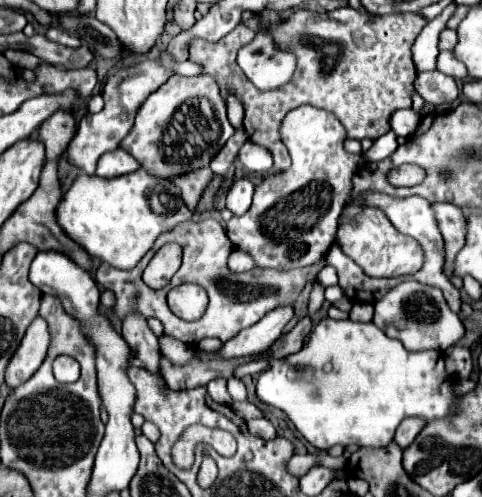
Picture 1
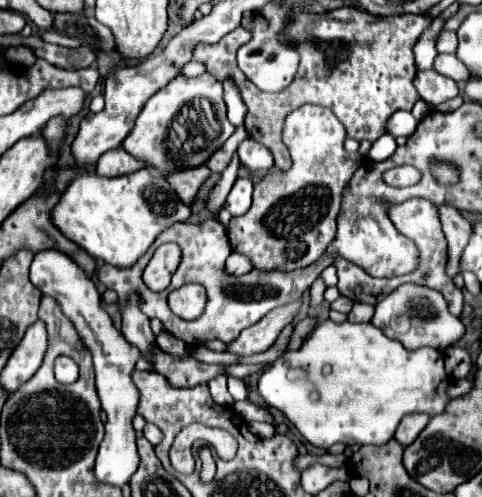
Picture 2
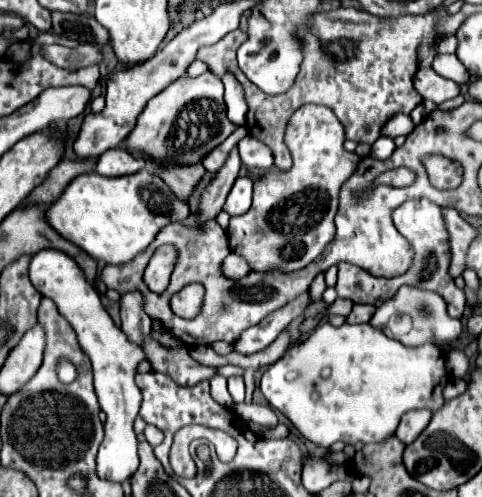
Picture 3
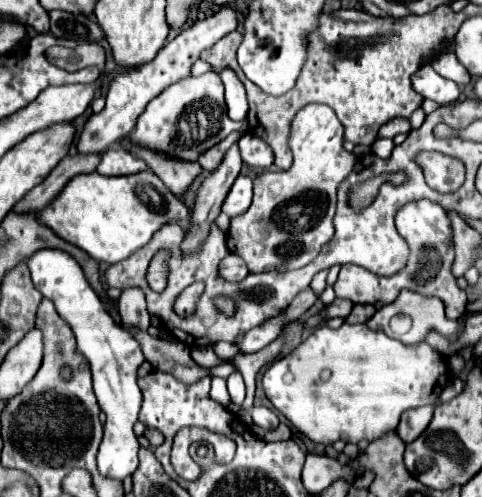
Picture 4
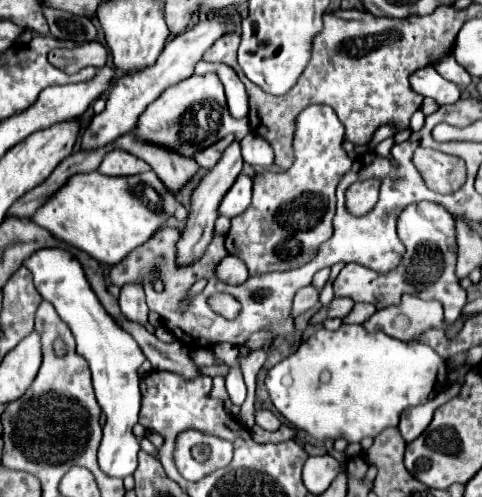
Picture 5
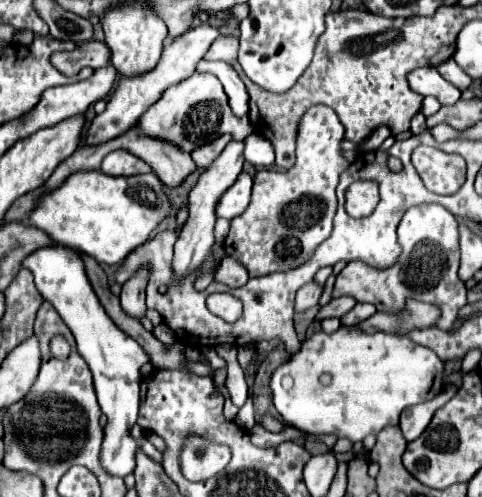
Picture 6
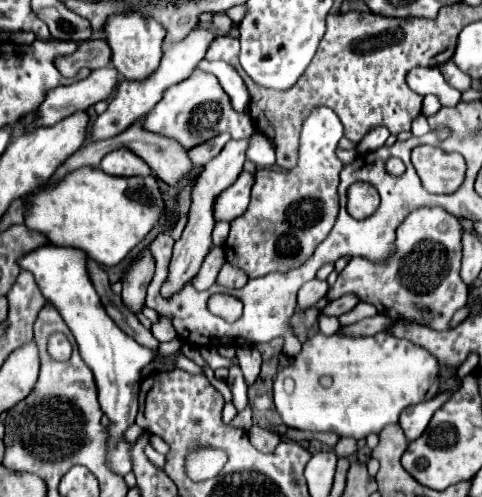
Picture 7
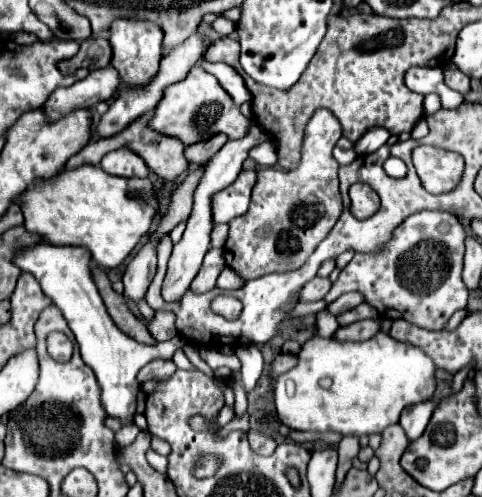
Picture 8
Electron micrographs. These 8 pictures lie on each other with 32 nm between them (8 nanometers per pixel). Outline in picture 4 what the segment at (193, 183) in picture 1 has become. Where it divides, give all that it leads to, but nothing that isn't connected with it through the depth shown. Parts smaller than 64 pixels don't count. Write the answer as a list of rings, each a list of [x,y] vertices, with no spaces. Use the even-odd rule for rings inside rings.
[[[136,152],[148,168],[176,194],[184,196],[190,188],[190,184],[202,174],[200,164],[176,164],[176,160],[156,160],[152,152]]]

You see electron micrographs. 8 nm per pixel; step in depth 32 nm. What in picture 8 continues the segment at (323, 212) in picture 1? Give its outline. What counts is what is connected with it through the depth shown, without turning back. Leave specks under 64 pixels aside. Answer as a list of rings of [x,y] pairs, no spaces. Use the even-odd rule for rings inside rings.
[[[320,108],[304,128],[304,154],[294,170],[258,170],[258,182],[252,190],[252,202],[246,214],[230,222],[230,234],[224,246],[224,258],[246,280],[270,272],[288,272],[300,268],[316,246],[328,236],[342,208],[338,192],[338,160],[332,150],[342,138],[338,118]]]

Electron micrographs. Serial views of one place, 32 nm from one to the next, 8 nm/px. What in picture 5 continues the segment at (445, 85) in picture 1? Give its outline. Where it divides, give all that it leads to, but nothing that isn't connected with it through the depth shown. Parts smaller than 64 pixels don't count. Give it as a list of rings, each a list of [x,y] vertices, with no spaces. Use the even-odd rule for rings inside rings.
[[[424,66],[416,74],[412,74],[410,84],[412,84],[414,92],[428,96],[428,98],[434,98],[440,106],[454,104],[460,98],[460,90],[456,88],[456,84],[452,84],[450,80],[444,80],[434,70],[434,66]]]

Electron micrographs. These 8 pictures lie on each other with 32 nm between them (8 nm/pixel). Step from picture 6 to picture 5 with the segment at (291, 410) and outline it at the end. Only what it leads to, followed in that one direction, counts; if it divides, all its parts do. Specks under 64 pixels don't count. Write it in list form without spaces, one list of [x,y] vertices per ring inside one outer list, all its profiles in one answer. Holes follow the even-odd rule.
[[[342,324],[338,330],[316,330],[304,340],[294,354],[278,362],[266,374],[266,390],[276,410],[298,430],[304,430],[318,442],[344,438],[360,442],[362,438],[376,438],[384,428],[398,426],[402,410],[426,404],[434,398],[436,384],[444,382],[446,360],[440,358],[428,344],[404,344],[384,332],[368,332],[364,326]]]

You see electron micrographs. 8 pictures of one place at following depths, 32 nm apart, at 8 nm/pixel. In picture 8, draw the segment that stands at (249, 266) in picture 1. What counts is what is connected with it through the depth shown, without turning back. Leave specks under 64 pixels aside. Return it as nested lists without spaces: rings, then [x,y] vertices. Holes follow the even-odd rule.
[[[226,266],[222,272],[220,272],[220,276],[218,276],[218,288],[226,288],[226,290],[236,290],[236,288],[242,288],[246,284],[246,280],[242,280],[242,276],[234,270],[234,268],[230,268],[230,266]]]

